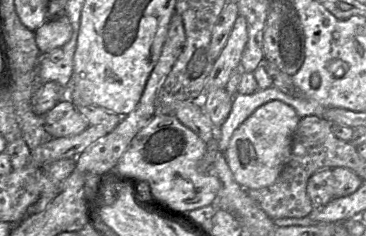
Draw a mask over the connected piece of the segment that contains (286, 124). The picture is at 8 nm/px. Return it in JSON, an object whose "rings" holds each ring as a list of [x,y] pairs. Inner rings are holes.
{"rings":[[[272,100],[258,107],[234,131],[224,155],[237,183],[245,189],[260,189],[276,181],[290,159],[292,139],[299,120],[292,107]]]}

